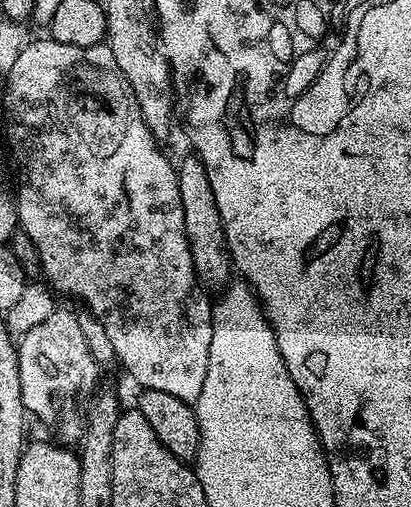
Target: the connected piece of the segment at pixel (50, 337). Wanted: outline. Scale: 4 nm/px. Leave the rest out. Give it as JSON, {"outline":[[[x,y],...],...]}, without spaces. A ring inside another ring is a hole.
{"outline":[[[57,309],[46,321],[41,321],[41,325],[36,325],[35,328],[29,329],[29,333],[22,335],[18,340],[17,350],[24,412],[28,416],[36,415],[45,426],[52,427],[60,444],[78,444],[85,430],[85,408],[88,406],[89,397],[94,396],[97,390],[95,382],[101,374],[99,364],[93,361],[93,353],[89,353],[85,333],[81,333],[78,314],[74,310],[71,312]]]}

